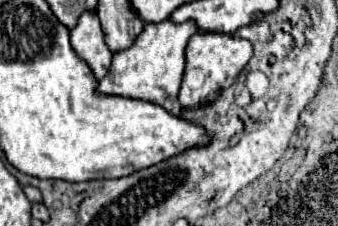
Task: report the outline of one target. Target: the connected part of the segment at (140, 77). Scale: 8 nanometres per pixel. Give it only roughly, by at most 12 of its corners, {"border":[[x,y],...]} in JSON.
{"border":[[195,21],[145,23],[113,55],[105,95],[173,111]]}

